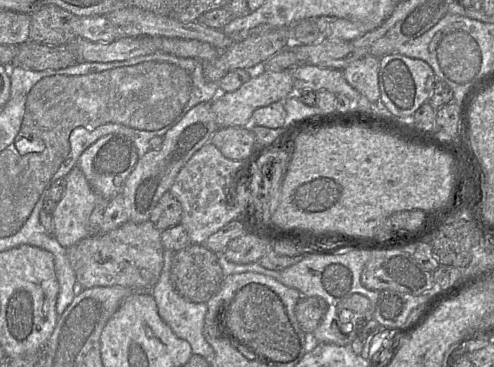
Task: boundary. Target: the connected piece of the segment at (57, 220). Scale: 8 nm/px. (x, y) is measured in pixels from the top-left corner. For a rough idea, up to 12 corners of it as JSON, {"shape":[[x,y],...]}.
{"shape":[[76,165],[52,213],[56,240],[89,236],[97,195]]}

